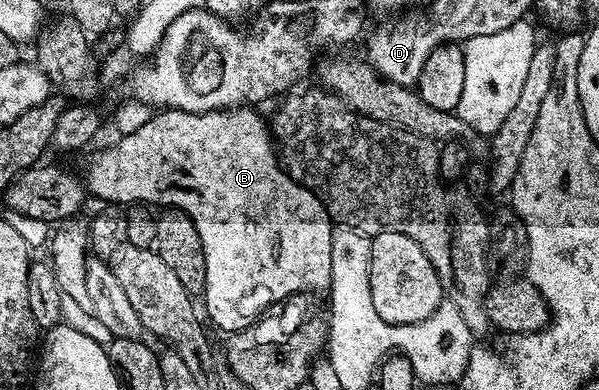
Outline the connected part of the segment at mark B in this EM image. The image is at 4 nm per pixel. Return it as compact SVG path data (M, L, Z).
M240 107L237 109L218 109L217 111L209 111L208 113L190 113L189 111L181 111L180 109L165 109L156 112L150 119L147 120L147 122L145 122L144 125L137 127L137 131L122 134L122 136L118 138L119 142L117 142L116 145L111 145L108 147L108 149L101 150L100 153L97 154L96 157L88 163L87 177L85 173L86 192L90 194L90 196L92 193L93 196L100 197L100 202L114 203L120 207L130 207L136 203L150 203L152 206L160 204L159 206L179 209L185 215L189 215L189 219L193 219L193 223L197 227L197 235L201 235L201 247L205 251L205 291L203 292L201 301L202 304L207 304L207 313L209 316L211 316L212 323L215 324L217 328L224 329L224 334L227 335L236 333L238 329L249 327L251 324L253 324L254 321L258 321L260 317L264 316L268 310L286 301L287 298L294 297L296 295L303 295L308 291L315 291L311 289L326 290L331 283L331 268L333 267L333 247L331 246L331 230L333 228L333 222L331 220L331 216L327 214L325 207L321 203L321 199L317 199L317 195L313 195L308 191L308 189L301 187L287 173L286 168L284 168L284 166L281 164L280 158L277 156L277 146L272 138L268 122L266 120L262 121L262 119L259 118L255 112L256 110L251 107Z

